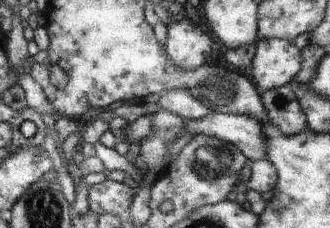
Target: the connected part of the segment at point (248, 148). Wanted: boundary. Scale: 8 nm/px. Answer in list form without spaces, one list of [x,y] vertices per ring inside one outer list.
[[[210,113],[208,117],[200,119],[200,121],[187,120],[186,132],[191,131],[194,136],[197,135],[211,135],[218,137],[226,143],[231,143],[234,147],[238,147],[248,159],[252,161],[262,161],[267,159],[266,151],[268,150],[268,141],[264,137],[264,129],[260,125],[258,119],[254,117],[246,117],[246,114],[230,115],[221,113]]]

